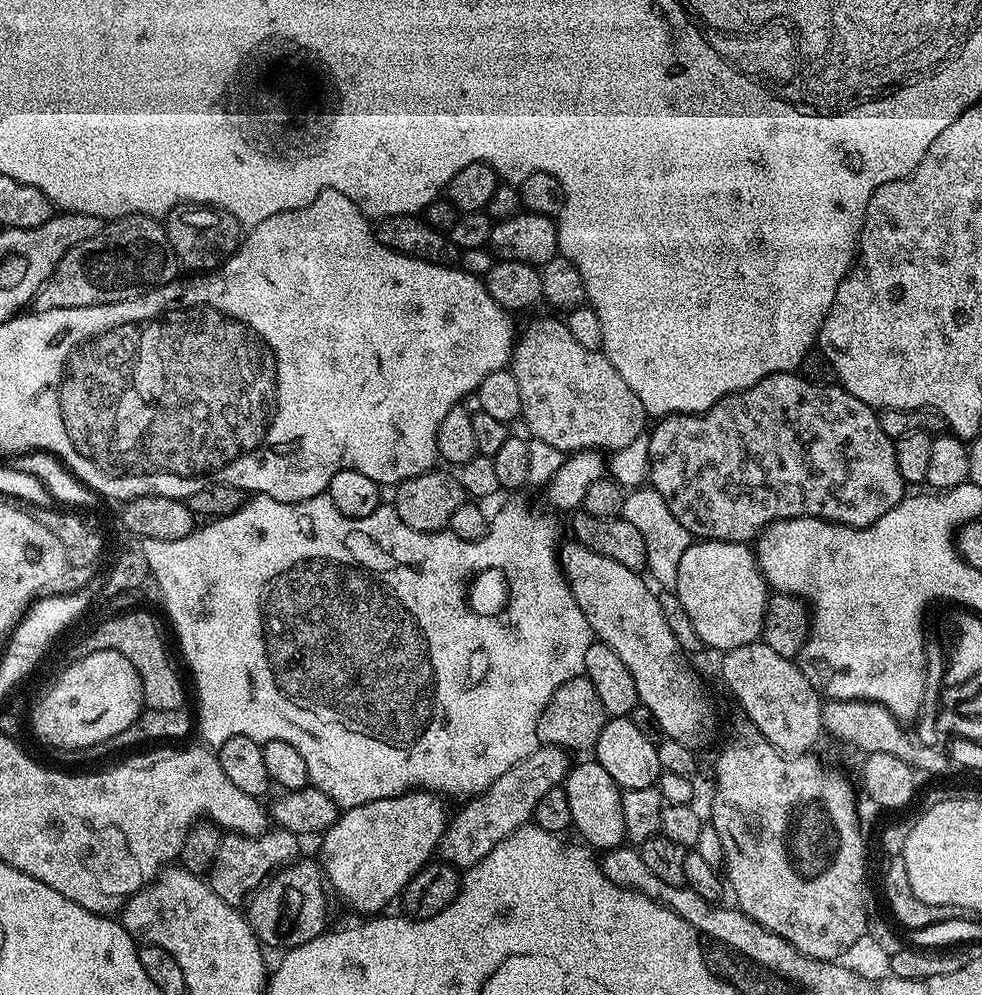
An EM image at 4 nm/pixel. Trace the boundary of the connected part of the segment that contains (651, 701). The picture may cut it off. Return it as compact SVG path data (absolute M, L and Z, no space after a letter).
M575 542L561 543L558 555L564 581L574 594L574 602L586 614L593 637L626 662L630 674L634 674L640 703L649 708L661 733L689 746L702 743L716 724L716 708L700 685L699 674L688 665L689 657L670 634L659 595L648 589L649 581L640 572L626 570L614 558L602 558L602 554Z

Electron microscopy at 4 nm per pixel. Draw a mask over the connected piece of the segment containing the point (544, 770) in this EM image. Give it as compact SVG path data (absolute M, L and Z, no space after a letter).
M541 745L531 752L526 759L496 779L487 790L471 797L457 814L455 812L440 839L437 848L439 859L461 870L472 868L513 830L524 827L531 821L539 799L563 783L571 765L569 753L562 748Z

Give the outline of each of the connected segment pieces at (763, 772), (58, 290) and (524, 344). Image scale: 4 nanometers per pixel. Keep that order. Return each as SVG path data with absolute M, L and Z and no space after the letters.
M750 723L743 725L741 732L736 732L724 744L720 757L716 760L716 776L714 783L716 797L713 802L711 823L718 830L718 838L722 838L724 851L723 871L728 871L726 884L736 895L735 907L756 920L766 930L778 934L778 938L786 938L790 946L794 946L802 954L815 960L839 961L844 952L853 946L858 938L862 938L867 930L870 912L864 909L864 840L860 837L860 824L856 821L856 804L852 788L847 780L839 776L832 768L824 768L820 760L815 760L815 755L786 756L778 751L758 729Z
M120 216L109 220L94 238L74 246L58 262L54 274L34 301L39 311L81 308L133 300L173 283L181 275L180 259L170 246L163 223L151 216Z
M536 320L525 332L523 329L512 349L510 371L514 374L514 382L518 382L518 390L522 394L522 410L520 411L522 424L528 427L529 433L527 432L527 435L533 440L541 440L546 442L546 446L554 446L559 452L571 454L589 450L605 450L604 448L617 450L630 445L639 436L645 435L644 423L649 423L650 417L645 412L642 402L638 402L638 394L634 394L634 390L630 390L630 386L626 386L622 374L618 374L618 370L614 370L614 366L609 362L603 351L582 343L580 337L572 333L571 327L567 323L559 324L556 320Z

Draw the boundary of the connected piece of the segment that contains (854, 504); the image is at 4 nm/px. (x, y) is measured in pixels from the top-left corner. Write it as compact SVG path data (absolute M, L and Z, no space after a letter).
M779 372L773 376L762 378L754 386L741 392L722 398L710 410L700 412L696 416L665 416L659 421L656 429L651 429L649 440L648 475L651 487L662 496L674 518L689 531L693 538L702 540L729 540L735 544L752 542L759 537L765 528L769 528L779 520L794 518L814 518L829 520L832 524L841 524L847 528L865 528L882 514L894 510L894 506L886 504L886 496L882 496L882 452L892 444L886 444L886 433L880 425L877 409L854 398L845 388L833 386L831 383L815 384L804 379L796 372Z

